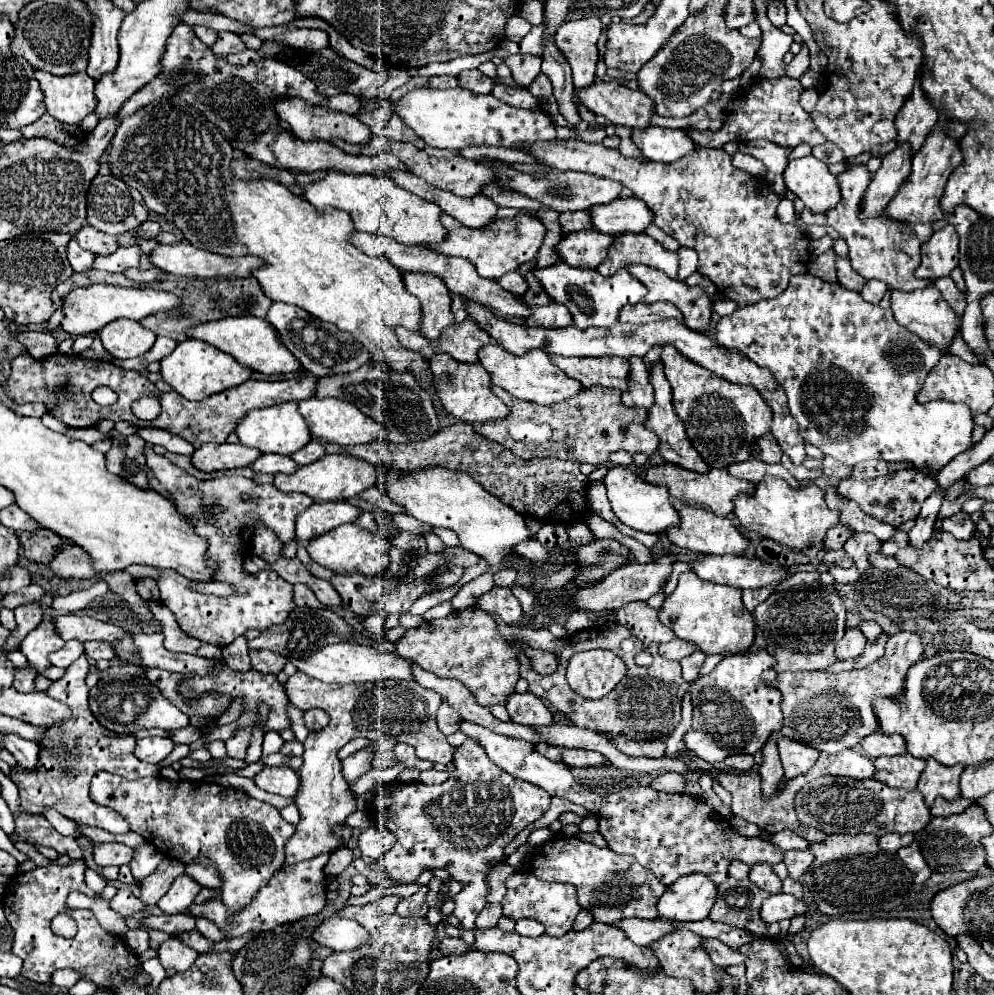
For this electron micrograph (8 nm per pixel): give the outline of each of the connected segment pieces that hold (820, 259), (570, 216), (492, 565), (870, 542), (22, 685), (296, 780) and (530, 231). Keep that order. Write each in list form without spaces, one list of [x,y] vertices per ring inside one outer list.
[[[829,248],[827,252],[815,256],[811,262],[809,262],[809,268],[807,272],[815,278],[821,278],[825,282],[831,282],[835,284],[837,282],[837,274],[835,274],[835,252],[833,248]]]
[[[589,210],[563,212],[563,214],[559,214],[559,224],[561,224],[561,230],[563,230],[561,236],[567,236],[567,234],[583,230],[583,228],[593,228],[593,220],[591,220]]]
[[[429,468],[429,470],[425,470],[425,472],[409,472],[407,476],[387,472],[387,474],[383,476],[383,484],[385,484],[385,488],[387,488],[389,498],[393,498],[397,504],[405,506],[407,514],[415,516],[419,522],[425,522],[425,524],[429,524],[429,526],[439,526],[439,528],[449,528],[449,530],[453,530],[453,532],[459,536],[459,542],[461,542],[463,548],[471,550],[473,554],[477,554],[479,558],[483,558],[483,560],[489,564],[489,570],[487,570],[483,576],[471,580],[469,584],[465,584],[465,586],[455,594],[455,598],[451,600],[451,604],[453,604],[455,610],[461,610],[461,608],[465,608],[465,606],[474,606],[476,599],[473,598],[475,598],[475,596],[481,596],[485,594],[485,592],[489,592],[489,588],[495,586],[495,584],[493,584],[493,574],[497,574],[497,572],[501,572],[501,570],[515,570],[515,572],[519,572],[519,574],[529,574],[529,572],[537,572],[537,570],[539,570],[539,566],[537,566],[533,560],[529,560],[529,558],[525,558],[523,554],[515,552],[515,546],[517,546],[517,544],[529,542],[529,540],[535,538],[535,534],[527,528],[525,516],[521,516],[519,512],[515,512],[511,506],[507,506],[505,502],[501,502],[497,496],[489,494],[489,492],[487,492],[481,484],[477,484],[469,474],[465,474],[465,472],[449,472],[449,470],[445,470],[445,468]]]
[[[861,532],[861,534],[855,534],[853,538],[849,538],[845,542],[845,552],[853,558],[855,562],[855,568],[865,574],[865,570],[871,566],[869,564],[869,554],[867,552],[879,552],[881,548],[881,540],[869,532]]]
[[[25,668],[25,670],[19,670],[15,674],[15,682],[13,682],[13,688],[17,692],[33,692],[35,690],[35,676],[33,676],[33,668]]]
[[[265,766],[255,778],[255,784],[271,794],[279,794],[283,798],[295,798],[301,786],[301,778],[293,768],[287,766]]]
[[[441,214],[443,224],[449,232],[449,240],[441,244],[439,252],[445,256],[461,256],[475,264],[479,276],[489,280],[499,280],[507,272],[515,272],[523,262],[529,262],[537,256],[543,238],[545,238],[545,226],[531,214],[521,214],[515,218],[501,218],[501,224],[493,224],[489,230],[473,230],[463,226],[461,222],[453,220],[449,214]]]

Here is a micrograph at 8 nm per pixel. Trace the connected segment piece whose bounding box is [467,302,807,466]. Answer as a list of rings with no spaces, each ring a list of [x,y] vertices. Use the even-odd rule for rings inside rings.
[[[473,302],[467,304],[467,312],[469,312],[471,318],[475,318],[479,322],[479,326],[489,336],[497,338],[505,350],[509,350],[511,354],[517,354],[517,356],[523,356],[529,350],[539,348],[547,354],[559,354],[559,356],[595,356],[595,358],[621,356],[621,358],[629,360],[629,358],[635,358],[635,356],[643,358],[655,346],[663,348],[663,346],[671,344],[671,346],[677,348],[679,354],[683,354],[685,358],[689,358],[697,366],[713,372],[715,376],[719,376],[727,382],[733,382],[733,384],[753,386],[763,396],[763,400],[769,404],[769,408],[773,410],[771,434],[777,438],[781,450],[791,458],[791,462],[795,466],[803,464],[803,460],[807,458],[805,442],[799,436],[797,422],[793,420],[793,416],[789,414],[789,408],[787,408],[787,396],[785,396],[781,384],[775,380],[775,376],[767,368],[761,368],[755,362],[747,360],[747,356],[741,356],[739,352],[733,352],[733,350],[717,344],[713,338],[709,338],[705,334],[699,334],[699,332],[693,332],[693,330],[685,328],[685,324],[681,320],[657,320],[657,322],[649,322],[649,324],[623,324],[623,322],[617,322],[617,324],[613,324],[613,328],[587,328],[587,330],[581,330],[573,324],[569,328],[529,328],[525,324],[519,324],[519,322],[509,322],[505,318],[497,318],[491,310],[487,310],[481,304],[473,304]]]

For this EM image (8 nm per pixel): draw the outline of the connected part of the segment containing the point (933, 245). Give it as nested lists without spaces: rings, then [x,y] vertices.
[[[951,224],[933,232],[927,244],[921,246],[921,266],[917,278],[937,280],[949,276],[959,266],[959,236]]]

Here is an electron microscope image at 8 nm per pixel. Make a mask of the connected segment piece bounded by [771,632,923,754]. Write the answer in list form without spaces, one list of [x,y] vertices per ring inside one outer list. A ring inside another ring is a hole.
[[[897,632],[897,634],[889,636],[883,658],[879,658],[877,662],[869,664],[863,670],[851,670],[851,672],[839,672],[839,674],[835,674],[835,672],[781,672],[779,678],[771,682],[771,686],[783,694],[781,708],[785,714],[789,714],[789,718],[783,718],[781,734],[785,738],[809,744],[811,748],[815,748],[819,752],[827,752],[827,754],[837,754],[841,750],[857,746],[859,742],[863,742],[865,736],[879,730],[879,720],[873,710],[875,700],[883,698],[883,696],[887,696],[887,698],[905,696],[907,670],[919,660],[923,660],[921,638],[913,632]]]

